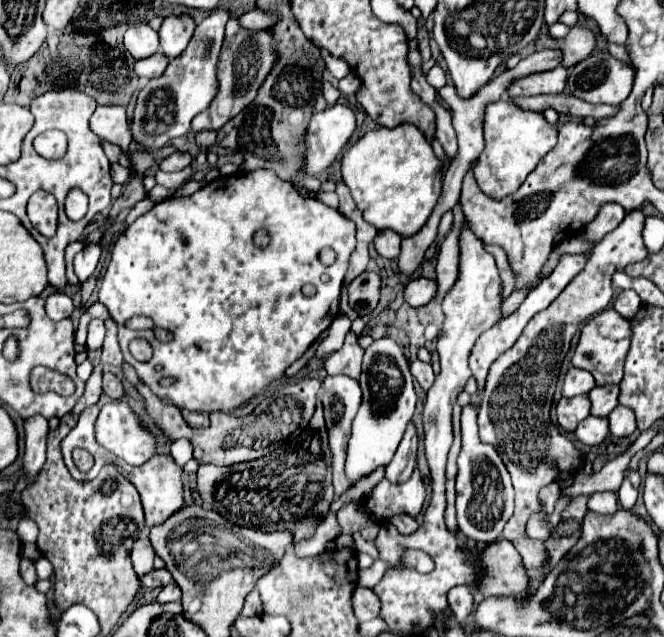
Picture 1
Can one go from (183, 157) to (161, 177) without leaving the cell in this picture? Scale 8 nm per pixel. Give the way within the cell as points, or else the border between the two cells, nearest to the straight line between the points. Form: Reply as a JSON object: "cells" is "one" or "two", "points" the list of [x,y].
{"cells":"two","points":[[160,170],[162,172],[167,173],[178,173],[179,171],[186,169],[188,166],[191,166]]}

